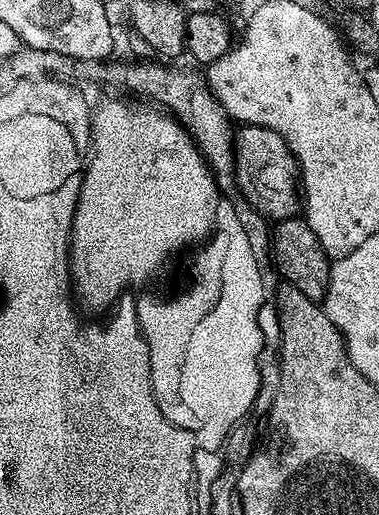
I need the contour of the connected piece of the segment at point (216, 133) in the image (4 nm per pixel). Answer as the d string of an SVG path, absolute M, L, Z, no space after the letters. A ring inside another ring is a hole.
M148 63L145 69L138 69L138 81L130 81L134 89L144 89L148 93L157 94L158 98L167 103L169 112L184 126L187 133L194 139L199 153L206 158L214 180L219 186L234 185L234 142L236 131L232 126L222 105L214 98L214 92L207 84L201 72L193 73L190 69L169 69L169 64Z

